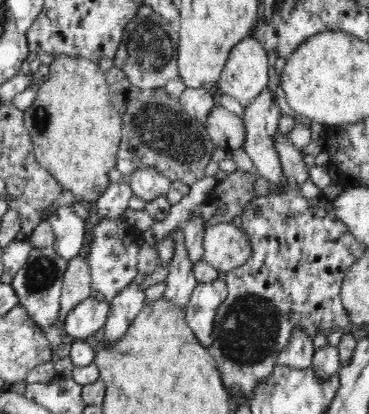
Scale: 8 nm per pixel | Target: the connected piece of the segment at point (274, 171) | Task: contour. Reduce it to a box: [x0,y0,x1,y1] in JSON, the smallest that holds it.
[241,86,287,184]

